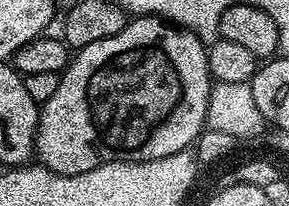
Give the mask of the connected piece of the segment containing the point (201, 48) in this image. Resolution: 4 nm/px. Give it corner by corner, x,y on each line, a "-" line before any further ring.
135,16
127,23
127,27
117,36
109,40
97,40
97,44
89,44
84,50
78,51
68,61
65,69
59,74
57,92
42,103
39,111
39,127
35,133
35,154
38,161
55,174
80,174
93,168
103,166
106,162
148,162
165,156
184,153
187,145
194,143
207,126
207,109
211,99
213,79
207,63
208,47
204,39
191,31
182,29
174,24
168,24
154,16

